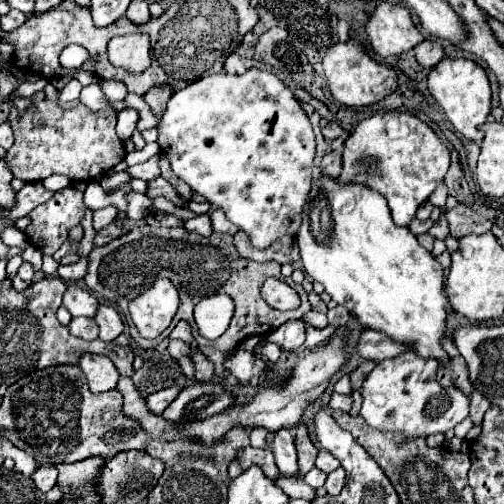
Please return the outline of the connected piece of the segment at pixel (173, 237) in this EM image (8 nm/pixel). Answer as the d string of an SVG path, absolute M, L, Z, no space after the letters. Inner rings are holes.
M144 225L140 229L134 229L134 231L110 241L110 243L102 245L102 247L94 247L90 257L88 257L88 271L86 271L84 283L96 297L120 307L120 311L126 315L124 319L130 327L132 339L142 349L154 349L162 339L169 336L180 319L186 319L192 327L193 338L198 341L198 349L214 363L214 375L218 379L230 379L232 375L230 375L230 371L224 369L224 361L228 359L228 355L232 355L232 351L236 351L236 347L248 335L270 333L270 331L278 329L282 323L286 323L288 319L300 319L310 309L308 293L302 289L301 284L295 283L291 277L283 278L283 280L288 281L288 285L300 295L300 301L302 301L300 307L294 311L278 311L278 309L270 307L260 295L260 287L264 285L264 281L268 277L282 279L280 263L276 263L276 261L256 263L250 259L242 259L232 243L232 235L212 233L210 237L200 237L196 233L186 231L184 227ZM152 257L154 257L154 261L152 261ZM164 277L172 279L174 287L180 291L178 311L169 325L168 331L164 331L156 339L142 339L130 318L128 305L136 295L140 295L140 291L144 291L144 287L150 287L156 279L164 279ZM210 295L230 295L232 301L236 303L234 321L230 323L228 331L215 341L209 341L198 333L194 315L192 315L196 303L204 297L210 297Z

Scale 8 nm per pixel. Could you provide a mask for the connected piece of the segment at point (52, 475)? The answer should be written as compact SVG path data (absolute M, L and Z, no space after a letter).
M42 465L38 467L38 471L34 473L34 483L40 491L50 491L56 485L56 477L58 477L58 469L54 465Z

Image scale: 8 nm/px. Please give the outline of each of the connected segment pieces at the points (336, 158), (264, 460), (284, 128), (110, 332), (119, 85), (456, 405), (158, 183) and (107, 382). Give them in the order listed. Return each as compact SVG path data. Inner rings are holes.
M330 151L328 155L324 155L318 163L320 173L330 175L330 177L338 177L340 169L342 169L342 153L340 151Z
M248 446L241 449L234 459L239 460L243 471L248 469L250 465L258 465L266 473L266 477L270 477L272 481L278 479L278 477L282 477L280 471L278 471L278 467L276 467L276 463L274 463L274 457L272 457L270 449Z
M256 67L246 69L246 73L242 73L242 75L216 73L216 75L202 77L196 83L190 83L188 87L176 91L168 101L168 109L162 117L162 121L158 123L158 143L164 151L164 155L170 159L172 171L182 181L186 181L196 193L204 195L206 201L210 201L214 207L222 209L226 213L228 221L238 225L238 229L242 229L250 237L250 243L254 247L268 249L280 237L284 237L284 235L294 237L296 231L300 229L300 217L304 213L304 205L308 203L308 195L310 195L310 189L312 189L312 169L314 169L314 157L316 157L316 141L314 141L314 131L312 131L308 115L302 111L302 107L300 107L298 99L294 97L294 93L274 73L270 73L266 69L256 69Z
M100 305L98 307L98 311L94 315L94 321L96 321L98 329L100 329L98 337L102 341L114 341L124 329L124 321L122 321L120 313L116 309L108 307L108 305Z
M100 79L98 85L102 87L106 99L110 99L110 101L122 101L128 95L126 85L122 81L116 81L116 79Z
M404 353L392 359L380 361L362 383L362 409L360 417L378 431L404 435L406 439L416 439L432 433L446 433L456 427L464 417L468 417L470 399L456 387L442 389L436 383L438 363L422 363L414 353Z
M158 177L158 179L154 179L154 181L150 181L148 183L148 193L146 193L150 199L154 199L154 197L158 197L158 195L162 195L162 197L166 197L166 199L170 199L170 201L174 201L176 205L184 205L184 201L178 197L178 193L174 191L174 187L166 181L166 179L162 179L162 177Z
M84 353L80 357L78 365L80 365L84 377L88 379L88 385L90 385L92 393L110 391L110 389L116 387L116 383L118 383L118 371L116 371L116 365L108 357Z

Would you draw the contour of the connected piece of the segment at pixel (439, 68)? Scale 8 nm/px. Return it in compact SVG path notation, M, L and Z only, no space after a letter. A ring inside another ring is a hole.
M442 59L436 67L428 73L428 91L436 99L436 103L444 109L448 121L454 125L454 129L462 135L466 135L472 141L482 141L480 125L486 121L486 115L490 113L490 83L486 71L474 63L472 59Z

